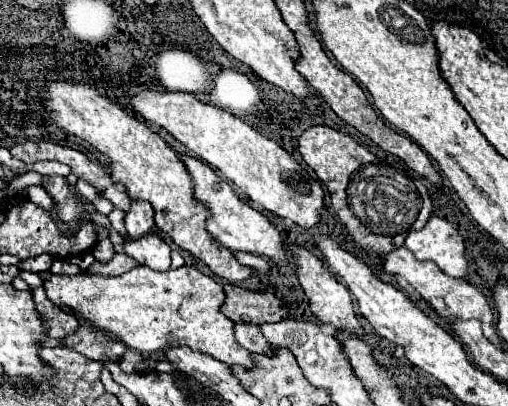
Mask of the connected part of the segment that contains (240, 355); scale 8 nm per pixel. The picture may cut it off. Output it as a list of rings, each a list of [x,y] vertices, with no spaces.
[[[136,266],[130,272],[116,276],[116,278],[96,276],[96,274],[52,276],[52,280],[44,282],[44,288],[46,288],[48,298],[54,304],[70,306],[78,314],[78,318],[102,328],[108,336],[118,338],[128,348],[134,348],[138,352],[152,354],[152,352],[162,352],[166,346],[168,348],[188,346],[194,352],[208,354],[208,356],[228,364],[230,368],[232,366],[242,366],[246,370],[254,368],[252,352],[244,350],[234,338],[234,322],[220,312],[220,306],[226,300],[222,286],[218,282],[214,282],[210,276],[202,274],[196,266],[182,266],[176,270],[172,268],[168,272],[154,272],[146,266]]]

